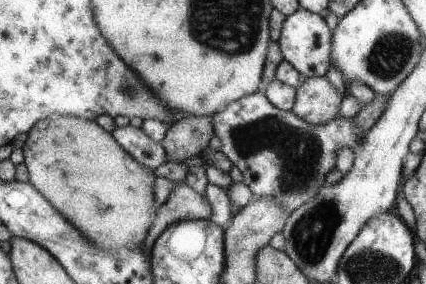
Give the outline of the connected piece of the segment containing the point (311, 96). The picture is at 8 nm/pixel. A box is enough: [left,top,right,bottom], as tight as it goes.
[290,75,342,125]

